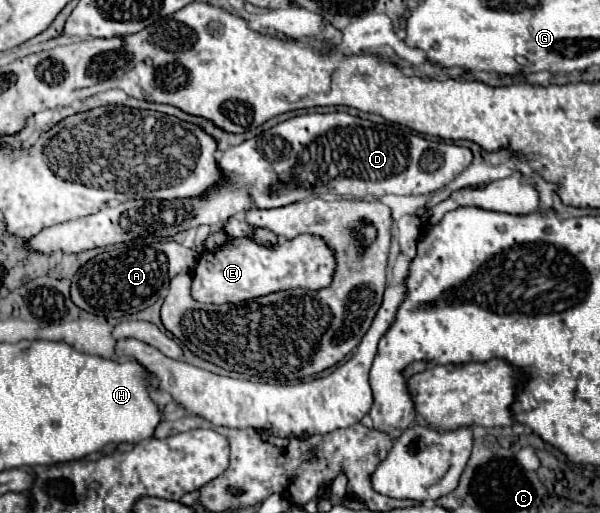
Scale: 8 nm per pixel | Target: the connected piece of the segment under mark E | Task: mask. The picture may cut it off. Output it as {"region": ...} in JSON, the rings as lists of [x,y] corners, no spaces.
{"region":[[[300,235],[296,239],[280,239],[274,247],[264,247],[248,237],[230,239],[216,251],[200,255],[192,273],[192,297],[200,303],[240,303],[274,291],[306,287],[322,289],[332,283],[334,253],[320,237]]]}

